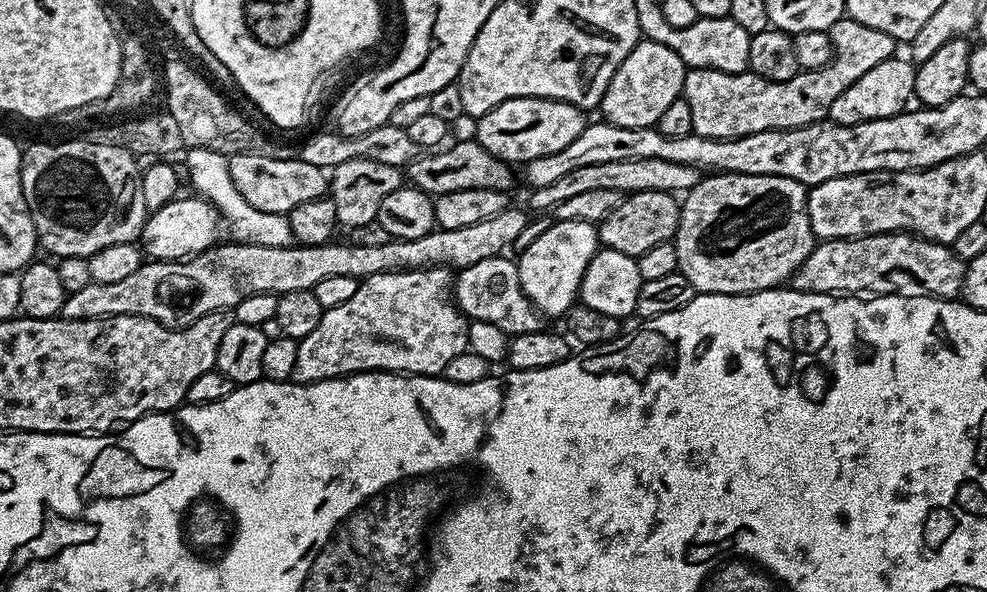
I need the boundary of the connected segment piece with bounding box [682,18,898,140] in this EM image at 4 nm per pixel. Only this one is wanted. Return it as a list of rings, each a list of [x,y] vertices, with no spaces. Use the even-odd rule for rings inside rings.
[[[841,18],[834,22],[830,30],[832,38],[833,57],[829,64],[821,68],[801,70],[794,78],[786,82],[774,82],[761,76],[756,76],[752,71],[723,72],[713,68],[693,68],[684,73],[684,91],[682,99],[690,102],[690,111],[694,117],[693,133],[715,140],[736,140],[746,134],[758,134],[766,130],[779,128],[801,128],[807,124],[818,124],[828,120],[830,106],[834,106],[838,94],[847,90],[866,74],[866,70],[874,70],[878,62],[886,62],[897,55],[898,41],[890,38],[890,34],[882,34],[882,30],[874,30],[871,26],[862,26],[862,22],[854,22]]]

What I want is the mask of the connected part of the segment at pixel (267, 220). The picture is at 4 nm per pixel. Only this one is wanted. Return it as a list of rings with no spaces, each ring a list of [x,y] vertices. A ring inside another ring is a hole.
[[[188,148],[188,172],[192,175],[192,184],[197,188],[199,195],[207,200],[209,204],[215,206],[222,213],[223,219],[232,227],[233,241],[241,244],[257,244],[258,246],[282,246],[289,247],[293,243],[293,232],[288,225],[287,215],[279,212],[263,212],[254,206],[250,206],[250,202],[246,202],[246,198],[242,198],[242,194],[238,194],[238,186],[234,186],[234,178],[230,178],[230,170],[228,169],[228,160],[220,152],[214,150],[206,150],[205,148]]]

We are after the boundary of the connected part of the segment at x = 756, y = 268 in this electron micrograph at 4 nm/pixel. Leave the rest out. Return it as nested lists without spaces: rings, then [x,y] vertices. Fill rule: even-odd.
[[[741,172],[705,175],[683,197],[674,243],[678,254],[678,271],[686,278],[690,278],[690,286],[694,286],[697,293],[709,292],[723,296],[747,296],[749,292],[764,292],[768,288],[779,288],[787,285],[818,243],[815,234],[812,233],[810,218],[808,217],[808,188],[799,184],[794,178],[782,178],[781,176],[751,176]]]

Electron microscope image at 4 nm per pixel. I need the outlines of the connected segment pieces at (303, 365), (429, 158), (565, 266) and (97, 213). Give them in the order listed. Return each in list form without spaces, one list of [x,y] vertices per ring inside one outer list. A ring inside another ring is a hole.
[[[444,266],[439,268],[410,268],[406,272],[387,272],[386,274],[367,276],[364,280],[359,281],[358,287],[354,290],[354,298],[350,298],[350,302],[346,302],[342,306],[326,308],[322,314],[322,322],[318,322],[317,328],[311,334],[306,334],[306,338],[302,338],[298,342],[298,362],[294,362],[292,380],[297,384],[313,384],[319,380],[335,380],[358,372],[399,372],[413,376],[440,376],[452,359],[458,358],[458,354],[468,351],[469,321],[450,299],[453,288],[453,273]]]
[[[476,139],[470,142],[452,142],[439,150],[417,155],[406,168],[407,179],[409,176],[412,179],[409,181],[415,187],[433,197],[454,190],[470,190],[471,188],[489,188],[499,192],[508,192],[511,189],[512,172],[514,172],[513,165],[487,152]]]
[[[556,220],[536,241],[530,242],[524,252],[519,253],[516,269],[518,278],[522,282],[522,290],[532,299],[532,305],[545,317],[563,316],[570,311],[572,305],[577,303],[580,295],[580,283],[586,274],[586,266],[594,258],[594,254],[601,247],[600,234],[596,224],[585,220]]]
[[[91,138],[84,140],[64,140],[61,144],[32,144],[25,147],[20,161],[20,177],[22,178],[22,190],[24,200],[28,204],[28,212],[32,216],[32,221],[36,227],[36,238],[41,249],[49,252],[49,257],[59,258],[61,256],[82,256],[90,257],[98,254],[98,250],[106,250],[106,246],[118,246],[119,244],[130,244],[141,239],[144,230],[144,221],[148,219],[150,213],[146,202],[142,198],[142,168],[137,157],[131,152],[122,150],[118,146],[102,146],[95,144]]]

